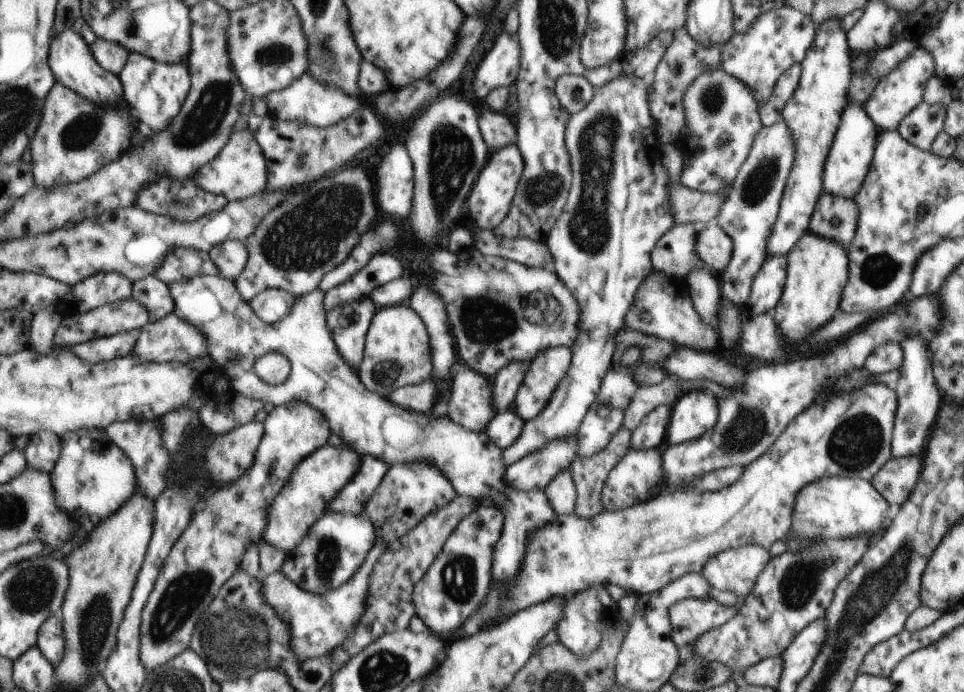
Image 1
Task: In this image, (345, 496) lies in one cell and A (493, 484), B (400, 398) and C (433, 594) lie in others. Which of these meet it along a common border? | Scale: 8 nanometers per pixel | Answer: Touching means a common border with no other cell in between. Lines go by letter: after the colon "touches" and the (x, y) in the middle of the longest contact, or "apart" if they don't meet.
A: touches (376, 457)
B: apart
C: apart

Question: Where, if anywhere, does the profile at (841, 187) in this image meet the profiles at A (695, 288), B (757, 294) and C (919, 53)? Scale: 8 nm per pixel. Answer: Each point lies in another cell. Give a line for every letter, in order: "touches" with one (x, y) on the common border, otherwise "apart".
A: apart
B: apart
C: touches (869, 116)

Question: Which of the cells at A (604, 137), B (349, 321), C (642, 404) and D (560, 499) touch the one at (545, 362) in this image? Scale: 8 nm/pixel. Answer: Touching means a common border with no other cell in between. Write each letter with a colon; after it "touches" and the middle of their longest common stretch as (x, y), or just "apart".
A: touches (556, 386)
B: apart
C: apart
D: apart

